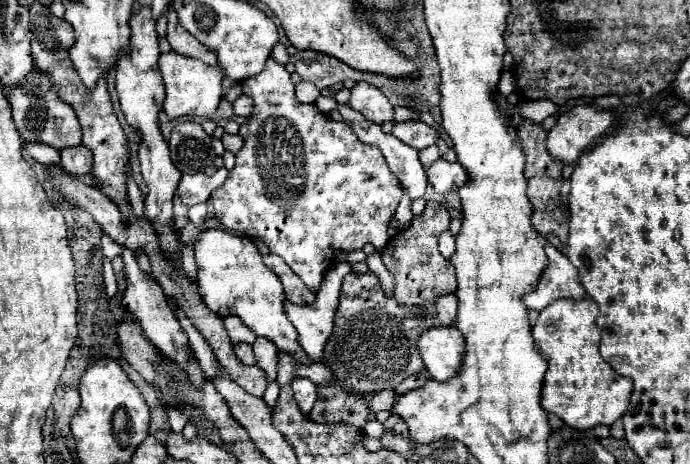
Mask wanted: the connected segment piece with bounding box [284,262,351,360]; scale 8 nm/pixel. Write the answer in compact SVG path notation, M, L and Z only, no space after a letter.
M337 262L331 266L331 270L327 272L325 280L323 280L323 286L319 288L317 296L315 296L315 302L308 306L299 306L285 300L285 314L287 318L293 322L295 330L297 330L297 340L301 344L301 348L311 356L311 360L321 360L321 354L323 354L323 346L325 346L325 340L331 336L331 330L333 330L333 316L337 312L337 304L339 304L339 290L341 290L341 280L351 272L351 264L349 262Z

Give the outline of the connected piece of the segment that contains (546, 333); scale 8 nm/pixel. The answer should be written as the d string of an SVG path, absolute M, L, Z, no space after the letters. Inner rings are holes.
M587 296L581 300L561 298L541 310L533 326L535 348L549 364L543 380L541 406L579 430L589 430L597 424L611 426L625 414L633 392L633 382L619 376L599 354L597 316L599 308L595 300Z

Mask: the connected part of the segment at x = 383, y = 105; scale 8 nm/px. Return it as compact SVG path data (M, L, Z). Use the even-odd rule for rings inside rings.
M357 82L351 88L349 106L377 124L393 120L393 106L387 100L387 96L367 82Z

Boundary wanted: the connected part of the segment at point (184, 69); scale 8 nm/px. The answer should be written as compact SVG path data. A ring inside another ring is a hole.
M171 50L171 52L159 56L159 70L163 74L165 90L167 90L163 110L169 118L179 118L179 116L211 118L215 114L215 108L217 108L217 104L221 100L221 94L223 94L223 88L221 88L223 74L221 74L219 68L205 66L201 60L181 56L181 54Z

